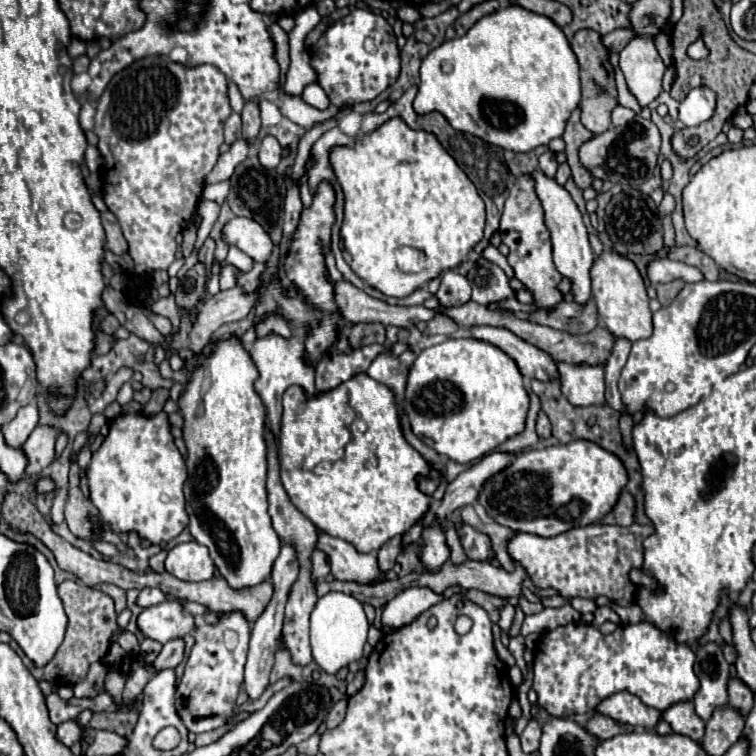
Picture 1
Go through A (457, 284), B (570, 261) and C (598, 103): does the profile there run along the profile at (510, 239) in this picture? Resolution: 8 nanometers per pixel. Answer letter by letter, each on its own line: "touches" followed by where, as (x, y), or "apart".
A: apart
B: touches (545, 226)
C: apart

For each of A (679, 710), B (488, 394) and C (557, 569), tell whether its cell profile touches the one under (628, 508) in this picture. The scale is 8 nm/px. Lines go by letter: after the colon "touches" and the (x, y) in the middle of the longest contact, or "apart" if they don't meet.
A: apart
B: apart
C: touches (617, 524)

